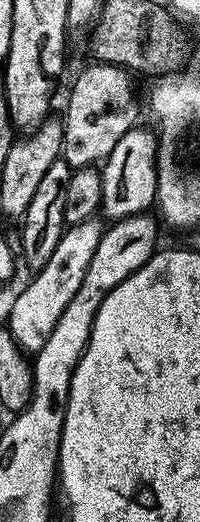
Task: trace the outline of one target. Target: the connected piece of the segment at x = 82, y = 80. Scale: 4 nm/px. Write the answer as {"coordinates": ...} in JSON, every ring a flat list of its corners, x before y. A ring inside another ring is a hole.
{"coordinates":[[92,64,74,79,69,89,69,102,65,105,65,141,61,144,61,157,72,170,104,162,111,151,115,151,115,143,138,124,137,93,133,90,134,78,130,70,120,65]]}

